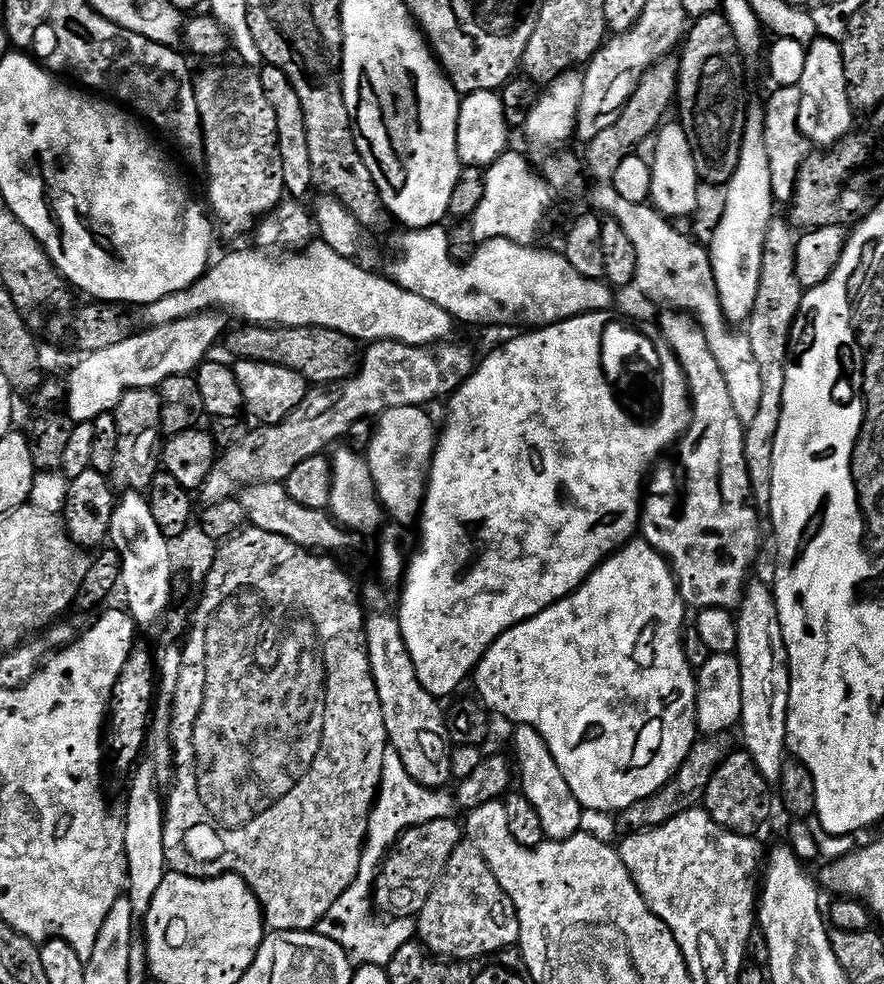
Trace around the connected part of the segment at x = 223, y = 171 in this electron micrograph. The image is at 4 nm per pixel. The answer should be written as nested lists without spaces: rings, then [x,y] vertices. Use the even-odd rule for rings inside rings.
[[[248,66],[240,68],[208,68],[195,77],[198,114],[204,131],[204,155],[208,168],[208,200],[215,219],[224,227],[228,236],[251,233],[258,221],[273,212],[285,199],[282,178],[282,158],[278,150],[278,122],[274,118],[274,106],[262,90],[259,71]]]

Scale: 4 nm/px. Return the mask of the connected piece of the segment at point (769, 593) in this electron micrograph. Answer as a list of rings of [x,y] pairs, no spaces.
[[[749,583],[744,589],[735,618],[738,630],[735,655],[742,670],[742,714],[738,732],[743,747],[752,755],[761,774],[768,781],[776,782],[782,774],[788,746],[790,670],[773,589],[769,585],[767,588],[764,584]]]

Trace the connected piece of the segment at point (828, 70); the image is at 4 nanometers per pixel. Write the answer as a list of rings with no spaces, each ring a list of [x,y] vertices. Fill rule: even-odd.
[[[817,38],[807,45],[806,66],[802,70],[799,87],[802,94],[796,127],[805,141],[816,146],[835,146],[849,135],[854,109],[846,94],[846,70],[844,49],[835,40]]]

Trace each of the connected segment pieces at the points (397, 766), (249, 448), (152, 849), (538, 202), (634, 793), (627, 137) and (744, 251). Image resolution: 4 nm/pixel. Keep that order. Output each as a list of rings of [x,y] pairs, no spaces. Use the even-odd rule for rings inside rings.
[[[391,746],[388,747],[384,755],[380,790],[376,794],[376,803],[372,805],[372,813],[368,815],[368,838],[364,842],[360,869],[352,885],[344,891],[342,898],[338,898],[338,902],[334,902],[334,906],[330,906],[330,910],[318,925],[320,935],[338,942],[338,946],[342,946],[353,965],[373,964],[384,968],[392,961],[394,954],[402,950],[402,946],[417,939],[416,920],[413,917],[381,918],[374,911],[374,885],[378,869],[396,847],[400,835],[408,828],[435,820],[453,819],[457,815],[455,812],[458,812],[458,805],[451,791],[427,788],[414,782],[414,778],[406,774],[402,758],[398,758]]]
[[[451,339],[441,340],[439,344],[403,344],[402,342],[398,342],[397,340],[373,340],[371,343],[367,345],[368,348],[363,349],[362,359],[358,364],[358,371],[349,376],[347,380],[339,383],[339,384],[330,384],[327,386],[316,386],[309,391],[308,396],[299,406],[282,421],[281,424],[270,424],[267,426],[257,427],[257,432],[252,432],[248,437],[245,438],[241,444],[236,444],[232,449],[229,450],[228,453],[221,455],[219,459],[217,459],[216,464],[212,467],[212,473],[208,475],[206,478],[206,482],[204,483],[202,489],[202,495],[204,495],[203,503],[205,505],[213,504],[214,502],[220,502],[222,500],[230,500],[233,499],[237,495],[239,489],[249,485],[249,484],[275,484],[277,482],[284,482],[290,472],[294,470],[299,463],[306,461],[311,456],[319,456],[328,448],[331,449],[336,439],[347,437],[348,431],[350,430],[350,426],[354,426],[354,422],[358,422],[359,420],[367,420],[369,418],[379,417],[380,413],[385,412],[386,410],[390,410],[391,408],[397,408],[398,406],[414,406],[415,408],[421,406],[428,406],[428,403],[431,400],[436,400],[439,396],[444,396],[443,398],[451,397],[452,393],[456,391],[457,388],[461,388],[463,384],[468,381],[469,376],[472,375],[477,363],[478,356],[475,356],[472,353],[472,348],[468,344],[452,344],[453,341]]]
[[[141,763],[135,769],[132,778],[132,789],[128,792],[128,812],[123,813],[124,829],[126,830],[126,862],[128,863],[126,895],[128,901],[132,903],[133,911],[143,914],[148,911],[150,902],[154,902],[154,894],[158,894],[158,886],[162,886],[164,877],[169,871],[164,849],[166,804],[162,799],[162,792],[156,789],[158,787],[156,769],[152,767],[151,763]]]
[[[504,151],[483,173],[485,193],[476,212],[470,217],[477,242],[506,238],[515,244],[531,245],[548,216],[548,207],[554,199],[552,189],[548,187],[547,180],[532,174],[522,153],[512,151]]]
[[[633,538],[624,547],[612,553],[607,560],[602,561],[599,568],[590,573],[566,598],[542,610],[542,614],[503,632],[489,646],[488,653],[480,659],[480,664],[476,667],[474,681],[476,680],[477,693],[475,695],[489,713],[497,712],[498,715],[505,716],[512,726],[522,724],[534,726],[534,730],[542,734],[546,746],[550,746],[550,752],[554,754],[554,762],[558,762],[562,770],[562,778],[570,782],[570,790],[574,790],[574,798],[578,798],[581,808],[589,813],[615,814],[625,811],[627,807],[633,806],[639,800],[650,798],[668,783],[682,766],[691,752],[692,745],[698,739],[696,672],[686,658],[684,649],[686,631],[684,612],[686,613],[686,605],[676,585],[676,575],[672,572],[672,565],[664,559],[661,552],[654,550],[643,538]]]
[[[665,58],[658,61],[638,82],[630,102],[622,110],[618,122],[610,126],[607,130],[602,130],[598,138],[587,141],[585,152],[582,152],[583,159],[586,161],[586,168],[592,171],[593,181],[611,181],[614,170],[618,170],[618,165],[637,151],[636,148],[643,140],[651,141],[660,125],[665,119],[664,114],[668,107],[673,107],[676,100],[676,87],[680,77],[680,62],[676,58]],[[588,159],[588,160],[587,160]]]
[[[763,107],[747,109],[740,161],[729,178],[726,189],[721,220],[713,232],[713,240],[706,247],[714,270],[714,282],[718,286],[722,310],[729,324],[740,326],[752,317],[754,302],[758,298],[758,286],[762,280],[762,250],[766,246],[766,230],[774,219]]]

